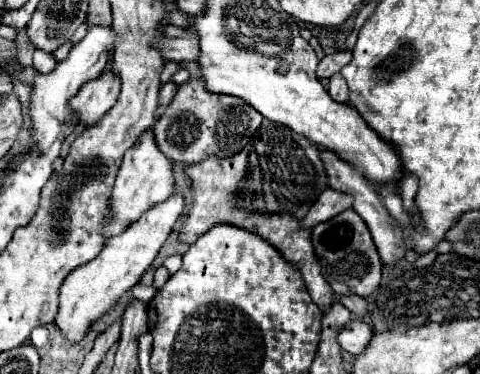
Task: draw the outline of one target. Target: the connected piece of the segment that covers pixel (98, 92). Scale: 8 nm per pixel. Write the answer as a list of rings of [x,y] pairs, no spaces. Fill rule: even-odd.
[[[105,69],[101,77],[87,81],[87,85],[81,87],[81,91],[71,99],[71,109],[87,125],[99,121],[115,105],[119,95],[119,83],[121,81],[117,81],[117,73]]]

